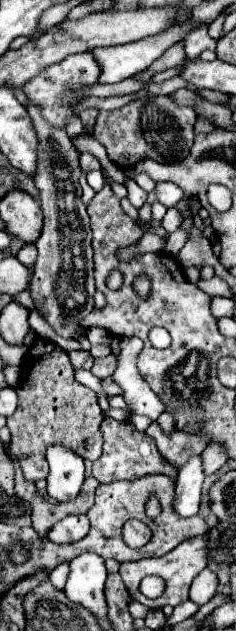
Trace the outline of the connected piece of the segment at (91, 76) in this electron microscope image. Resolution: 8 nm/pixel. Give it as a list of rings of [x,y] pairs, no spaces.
[[[79,53],[79,55],[69,55],[67,59],[47,67],[45,71],[41,71],[37,77],[29,79],[25,85],[23,85],[23,91],[25,95],[33,101],[33,103],[39,103],[39,107],[43,109],[43,117],[55,125],[55,127],[63,127],[65,125],[65,119],[69,115],[73,115],[73,105],[77,101],[81,101],[81,97],[75,97],[73,93],[67,93],[69,87],[75,87],[75,85],[93,85],[97,83],[97,77],[99,77],[99,67],[97,63],[93,61],[91,55],[85,55],[85,53]]]

